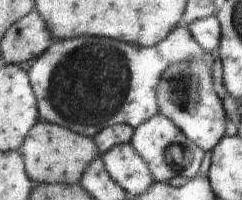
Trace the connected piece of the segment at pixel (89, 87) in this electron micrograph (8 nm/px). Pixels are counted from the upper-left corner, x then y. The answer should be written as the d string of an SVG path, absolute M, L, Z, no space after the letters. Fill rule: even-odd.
M187 26L175 29L165 40L147 48L111 38L76 37L57 40L30 70L30 82L33 84L34 95L38 98L40 120L93 138L112 125L125 124L137 128L161 112L160 87L170 66L192 62L194 59L198 59L212 70L217 57L198 44Z

